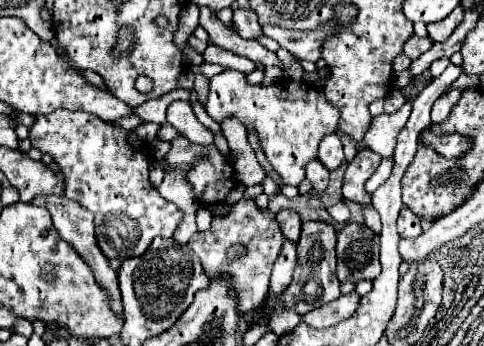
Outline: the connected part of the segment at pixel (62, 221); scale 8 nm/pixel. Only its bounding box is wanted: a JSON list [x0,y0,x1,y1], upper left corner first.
[33,195,123,313]

